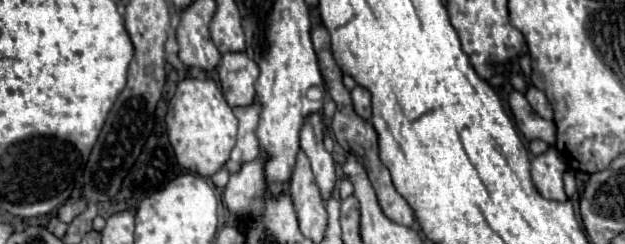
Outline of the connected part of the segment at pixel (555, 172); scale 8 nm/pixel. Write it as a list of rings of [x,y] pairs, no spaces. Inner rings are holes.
[[[553,146],[547,152],[533,158],[531,178],[543,198],[557,200],[557,202],[567,200],[567,194],[563,190],[563,172],[565,170],[567,170],[567,166]]]

